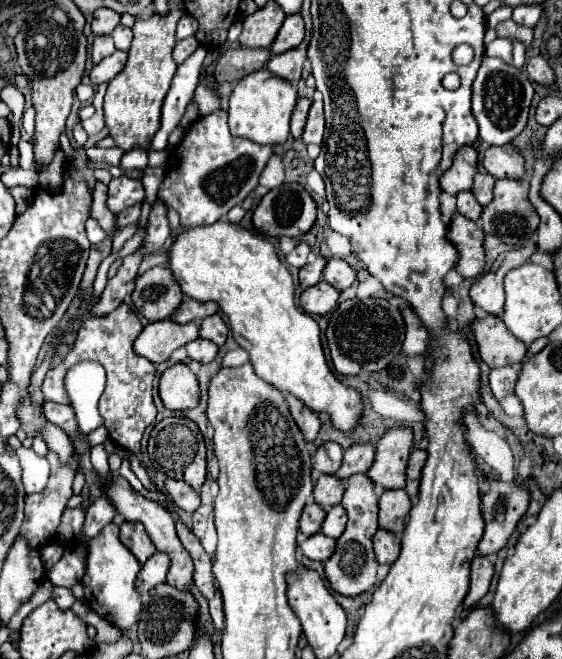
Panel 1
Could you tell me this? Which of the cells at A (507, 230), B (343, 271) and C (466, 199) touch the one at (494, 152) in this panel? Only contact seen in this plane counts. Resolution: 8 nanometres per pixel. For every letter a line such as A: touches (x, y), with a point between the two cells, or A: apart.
A: touches (509, 178)
B: apart
C: apart

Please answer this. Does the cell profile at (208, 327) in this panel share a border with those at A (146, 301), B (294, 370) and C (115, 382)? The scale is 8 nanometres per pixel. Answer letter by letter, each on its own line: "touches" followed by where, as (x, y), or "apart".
A: apart
B: touches (226, 322)
C: apart

